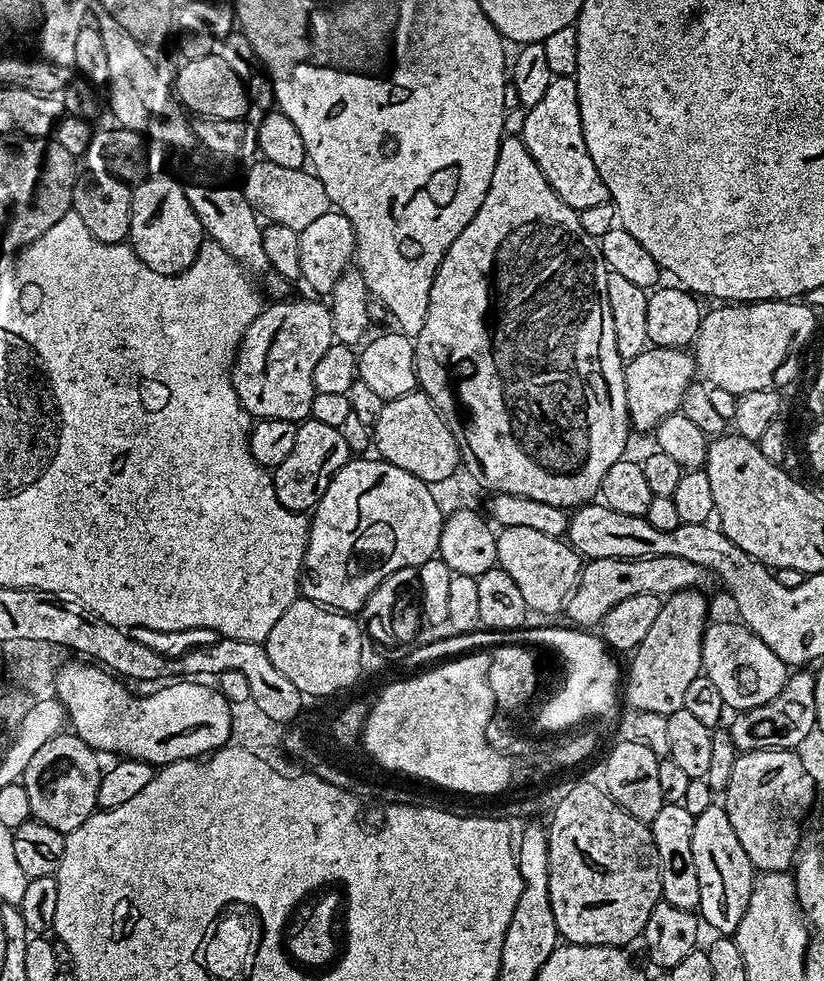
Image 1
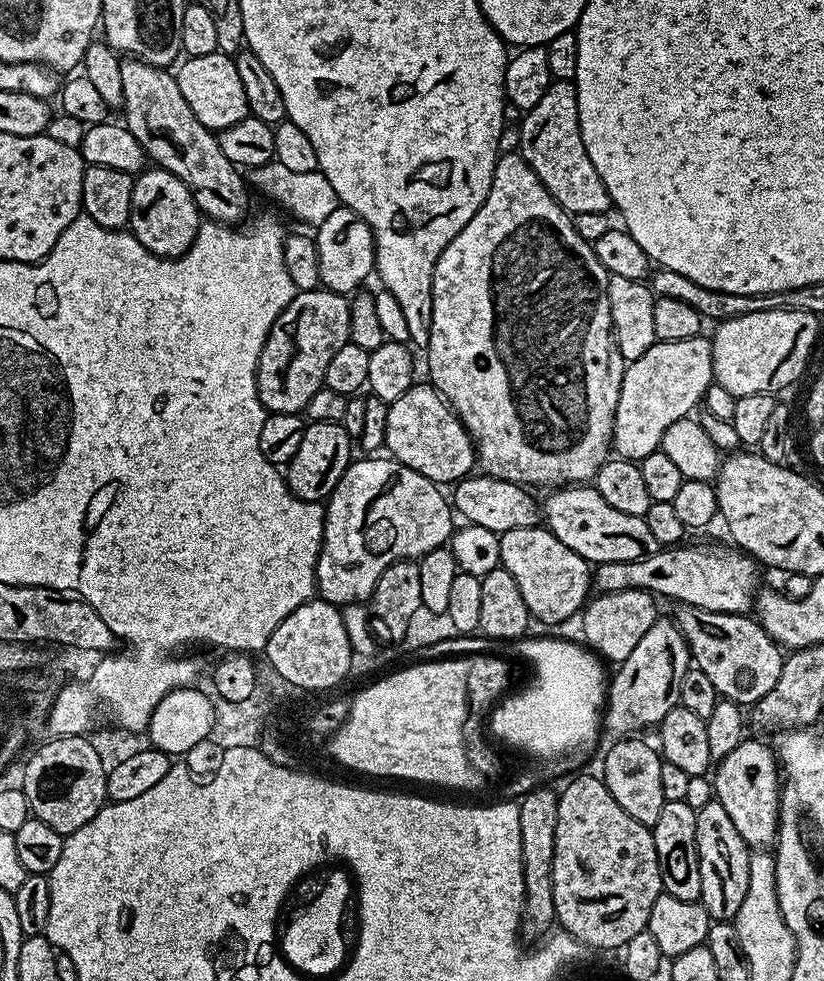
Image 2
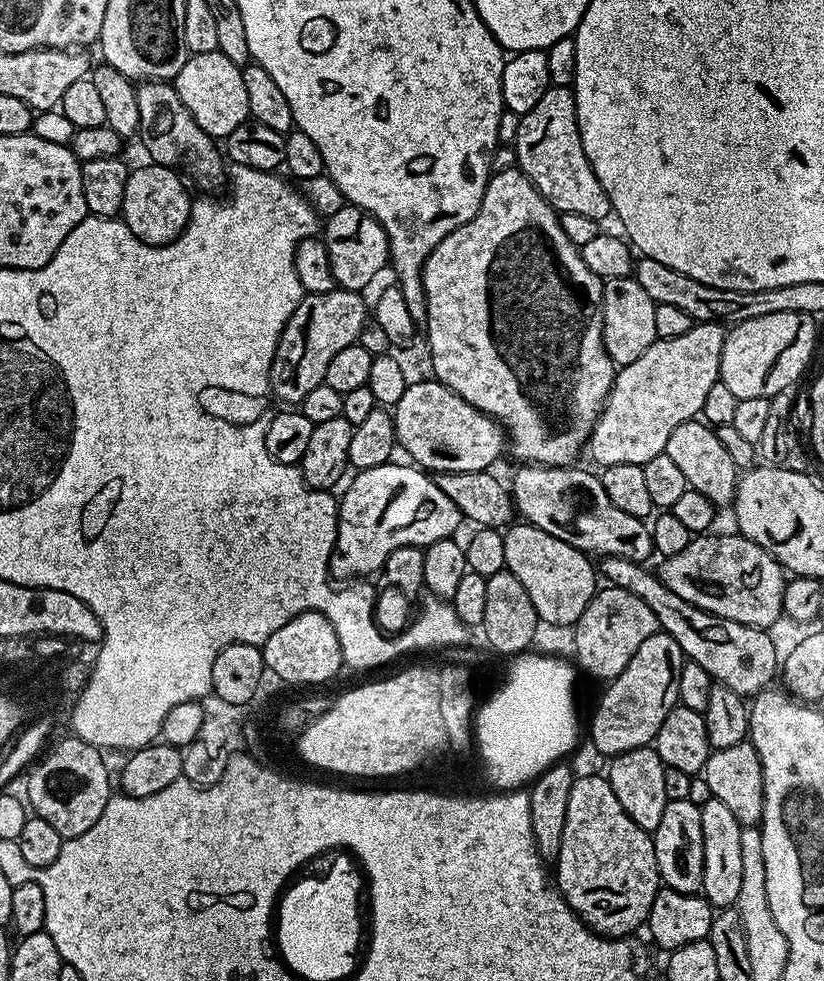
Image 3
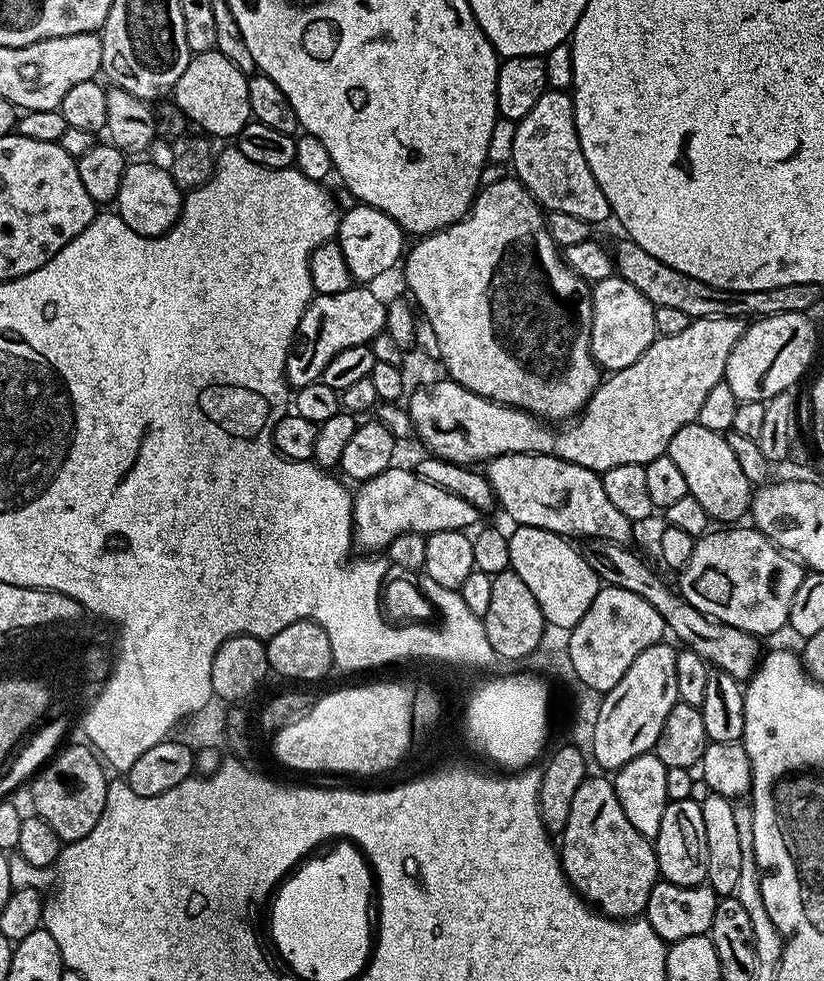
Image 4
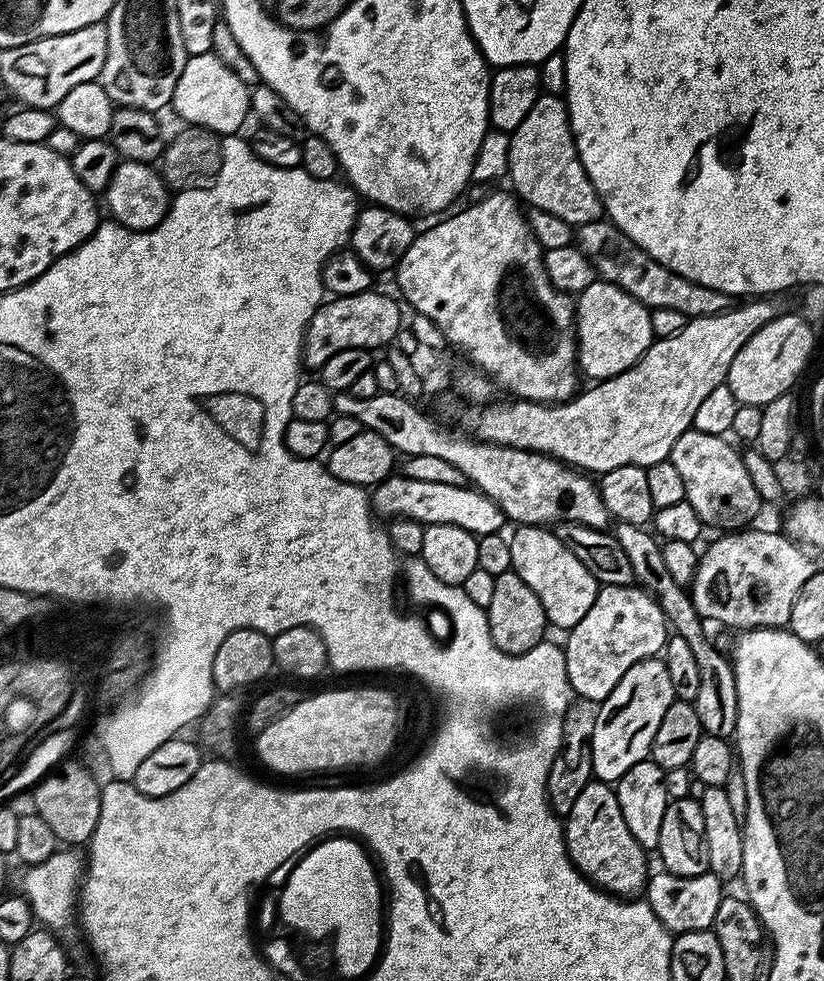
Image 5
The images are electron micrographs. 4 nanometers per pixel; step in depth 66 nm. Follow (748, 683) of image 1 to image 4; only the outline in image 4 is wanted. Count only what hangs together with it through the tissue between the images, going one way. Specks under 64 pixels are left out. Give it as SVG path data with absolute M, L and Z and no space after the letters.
M584 540L582 551L590 570L598 574L598 578L609 588L621 588L638 594L638 598L646 598L658 614L662 614L667 631L672 632L681 641L681 645L693 648L703 660L707 660L713 669L730 674L741 682L751 680L761 659L761 641L748 632L738 630L729 624L713 622L703 616L694 606L690 606L675 591L664 585L664 580L656 576L656 572L631 547L623 544L610 544L606 540Z

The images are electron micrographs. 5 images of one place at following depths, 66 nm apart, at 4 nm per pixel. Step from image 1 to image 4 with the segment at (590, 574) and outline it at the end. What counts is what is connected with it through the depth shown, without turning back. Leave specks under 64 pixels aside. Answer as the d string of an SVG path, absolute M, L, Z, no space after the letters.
M724 526L721 527L724 528L721 532L709 530L697 539L694 554L690 554L684 567L679 569L678 592L687 604L694 606L694 610L698 610L703 616L734 626L751 636L765 638L764 636L772 636L780 627L783 629L787 625L790 602L794 602L794 594L804 581L805 573L789 553L770 543L755 526L740 527L744 526Z

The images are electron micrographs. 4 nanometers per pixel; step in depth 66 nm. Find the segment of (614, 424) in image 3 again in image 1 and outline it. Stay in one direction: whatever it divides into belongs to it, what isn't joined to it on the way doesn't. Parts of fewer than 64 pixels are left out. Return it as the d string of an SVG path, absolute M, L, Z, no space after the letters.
M649 347L641 356L627 361L626 398L628 418L633 429L651 433L656 425L674 412L680 411L680 403L686 390L697 379L698 361L691 351L682 348Z

